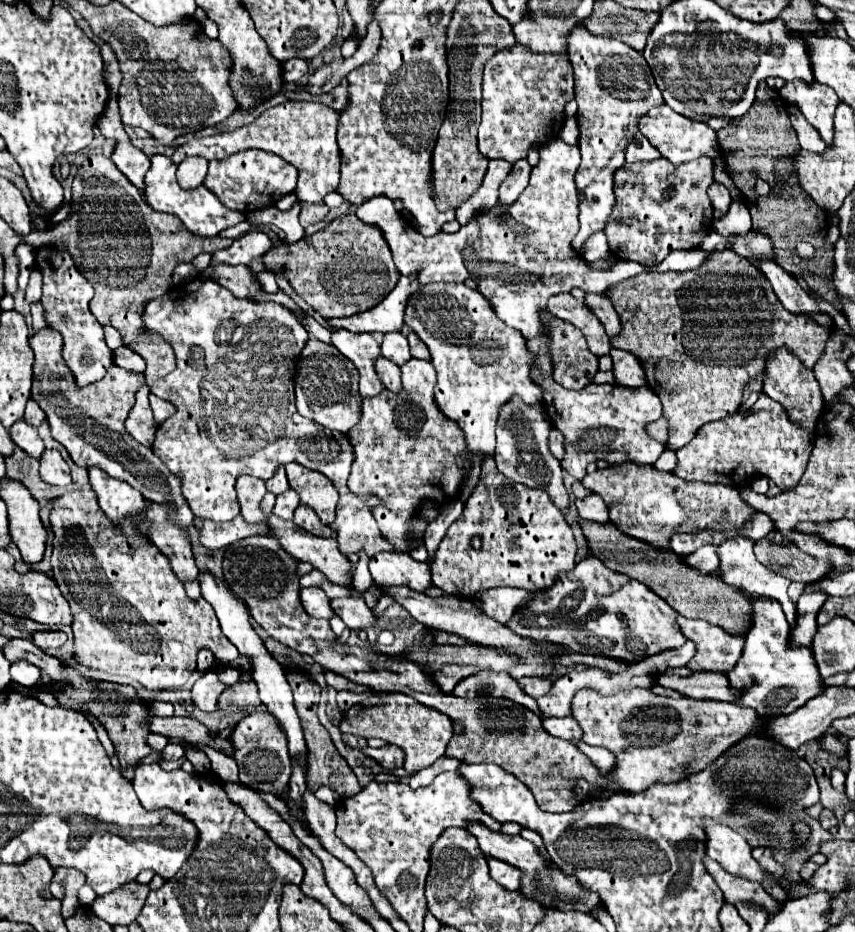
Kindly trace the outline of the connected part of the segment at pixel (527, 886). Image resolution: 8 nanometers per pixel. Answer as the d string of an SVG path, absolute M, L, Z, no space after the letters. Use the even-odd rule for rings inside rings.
M474 821L474 825L466 825L466 829L478 839L480 843L480 849L486 857L494 857L494 859L500 859L500 861L506 861L510 865L516 865L524 871L524 879L522 879L522 887L520 891L526 895L526 897L532 897L536 899L538 903L542 903L544 907L550 907L554 905L558 911L570 911L570 909L578 909L582 913L588 913L588 915L594 915L594 907L600 901L598 895L594 893L586 893L580 889L576 877L566 877L562 871L558 871L554 865L550 869L546 869L540 853L536 851L536 847L522 839L520 835L504 835L504 833L498 833L498 831L490 831L486 829L486 825L482 825L480 821Z

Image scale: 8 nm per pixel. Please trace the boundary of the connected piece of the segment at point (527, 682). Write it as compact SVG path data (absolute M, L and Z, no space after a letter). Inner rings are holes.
M522 677L520 679L520 685L522 685L522 689L530 695L530 697L534 697L534 699L538 699L538 697L542 697L542 693L548 693L550 691L550 685L552 685L552 679L544 679L544 677Z

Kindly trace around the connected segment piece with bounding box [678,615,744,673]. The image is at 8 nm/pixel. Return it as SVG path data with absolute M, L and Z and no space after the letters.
M678 615L678 625L682 633L698 647L696 657L686 665L688 669L710 669L728 673L730 669L734 669L734 665L738 665L744 649L744 639L730 637L718 625L686 619L682 615Z

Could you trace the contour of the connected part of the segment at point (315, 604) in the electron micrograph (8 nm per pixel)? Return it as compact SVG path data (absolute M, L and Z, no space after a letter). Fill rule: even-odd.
M302 589L300 599L306 613L316 619L332 619L336 615L334 609L330 609L330 599L322 593L322 589Z

